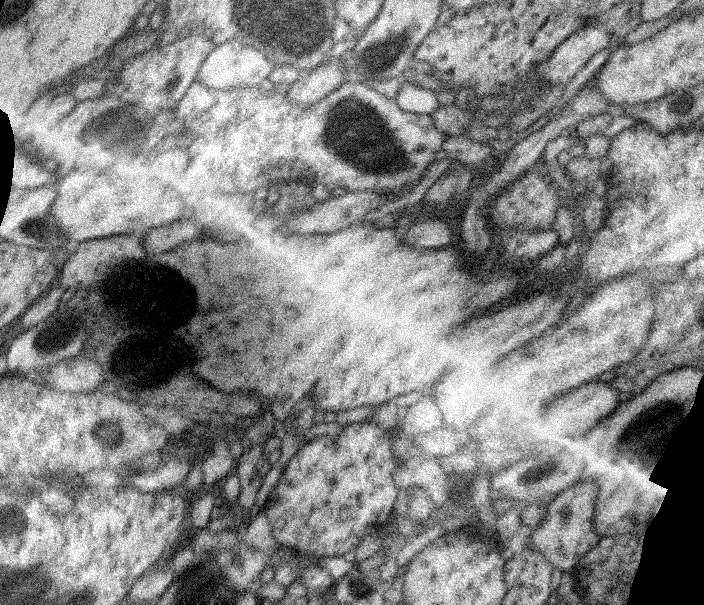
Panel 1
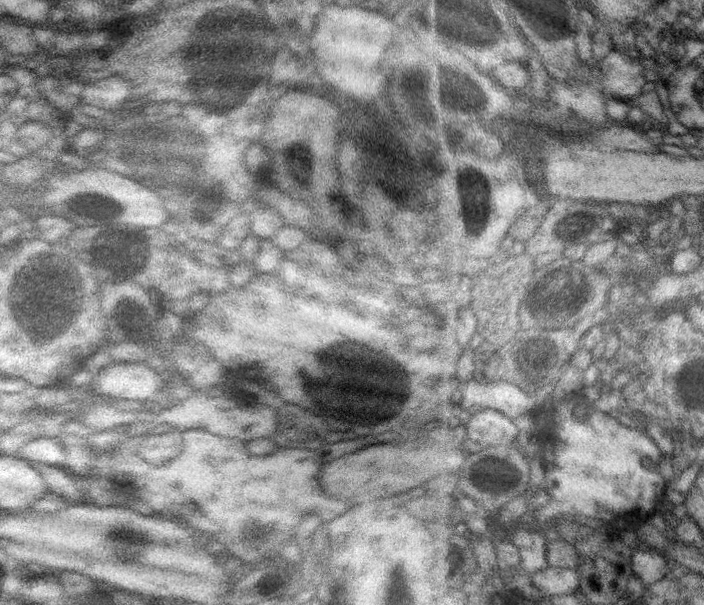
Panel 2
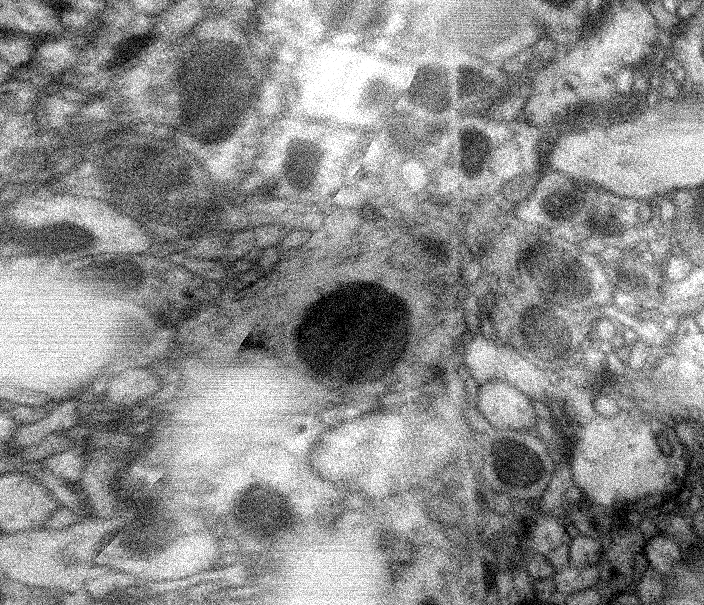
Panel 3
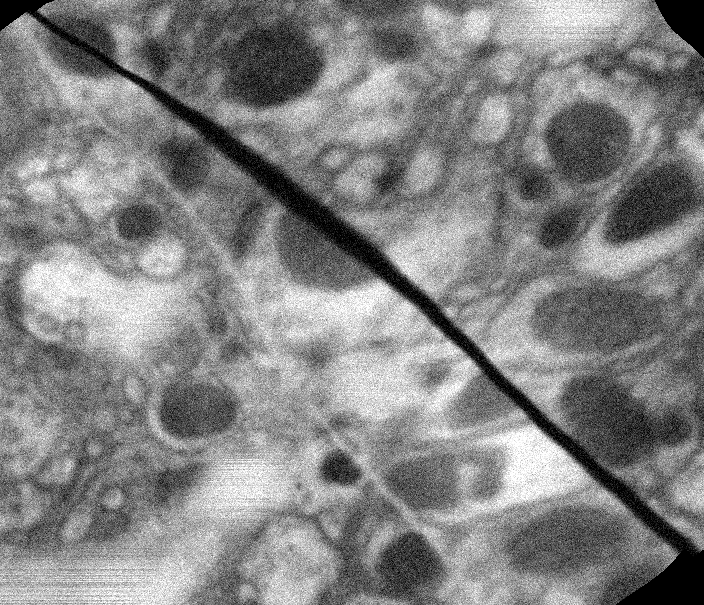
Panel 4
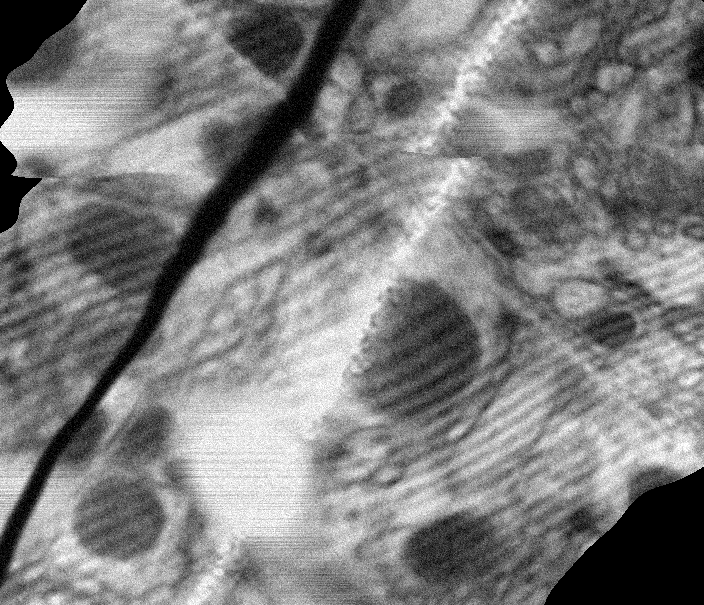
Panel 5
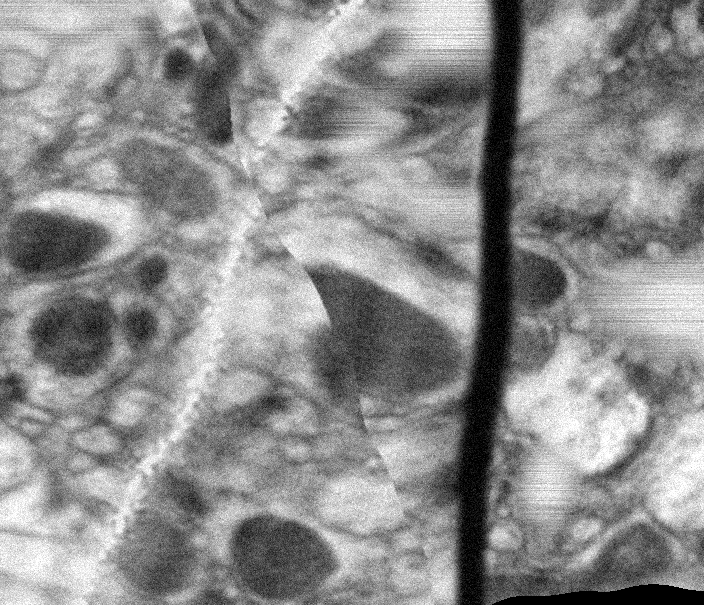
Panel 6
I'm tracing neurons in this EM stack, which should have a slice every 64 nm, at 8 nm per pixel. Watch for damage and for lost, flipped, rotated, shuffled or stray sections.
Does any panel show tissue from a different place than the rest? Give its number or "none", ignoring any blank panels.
1

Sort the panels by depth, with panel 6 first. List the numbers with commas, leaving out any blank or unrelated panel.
6, 4, 5, 3, 2

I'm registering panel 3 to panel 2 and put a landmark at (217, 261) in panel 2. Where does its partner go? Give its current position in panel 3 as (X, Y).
(216, 278)

